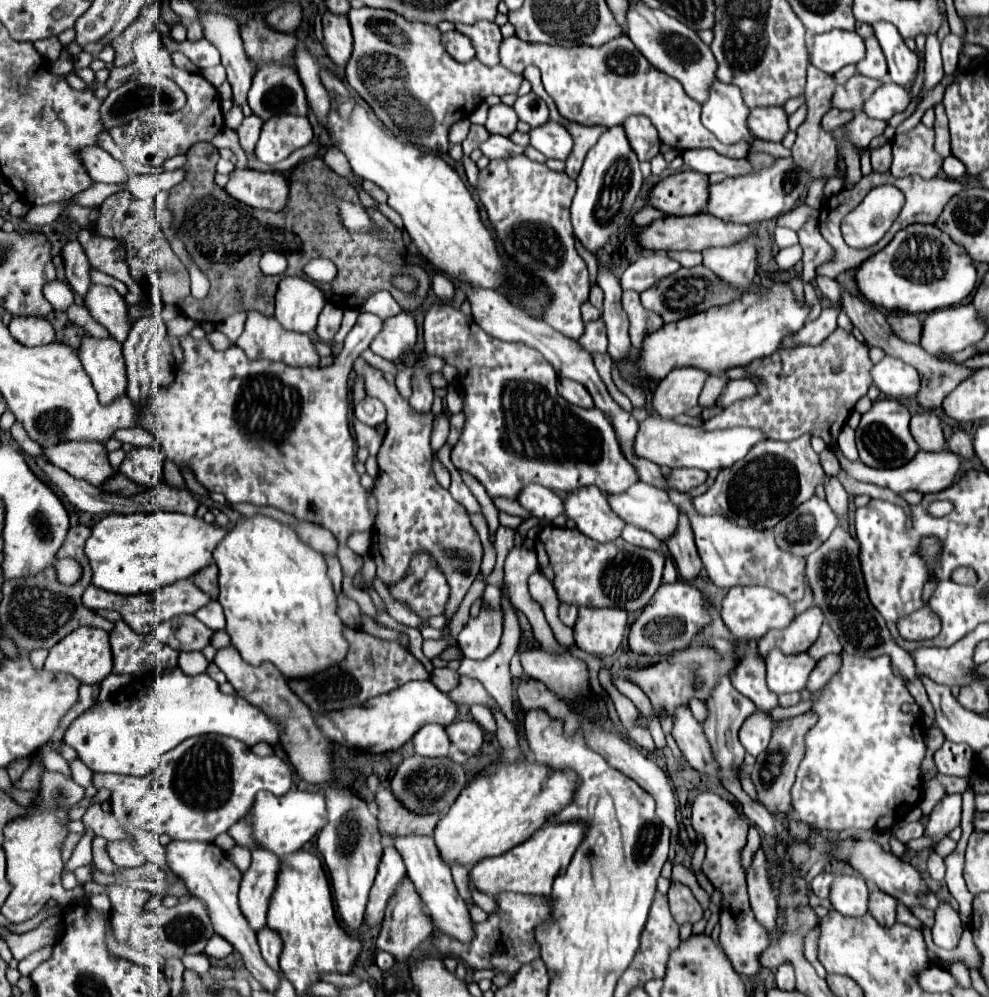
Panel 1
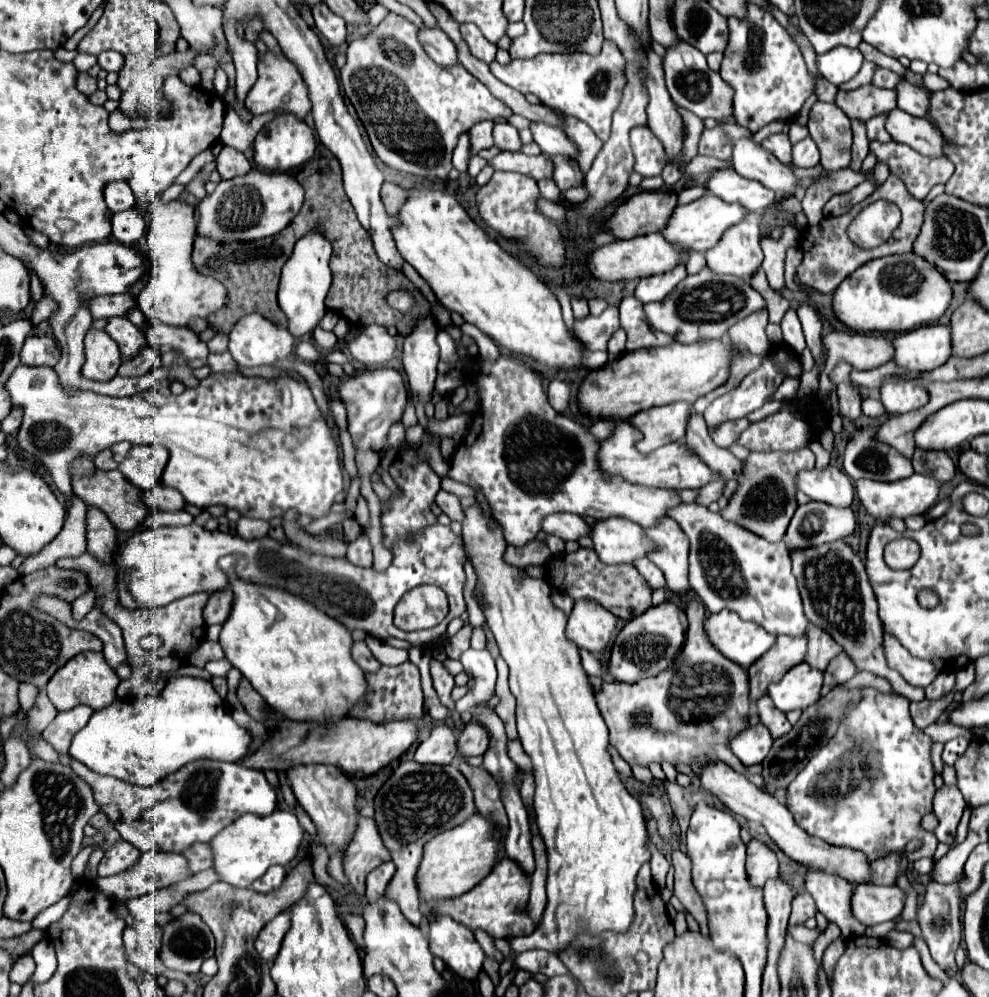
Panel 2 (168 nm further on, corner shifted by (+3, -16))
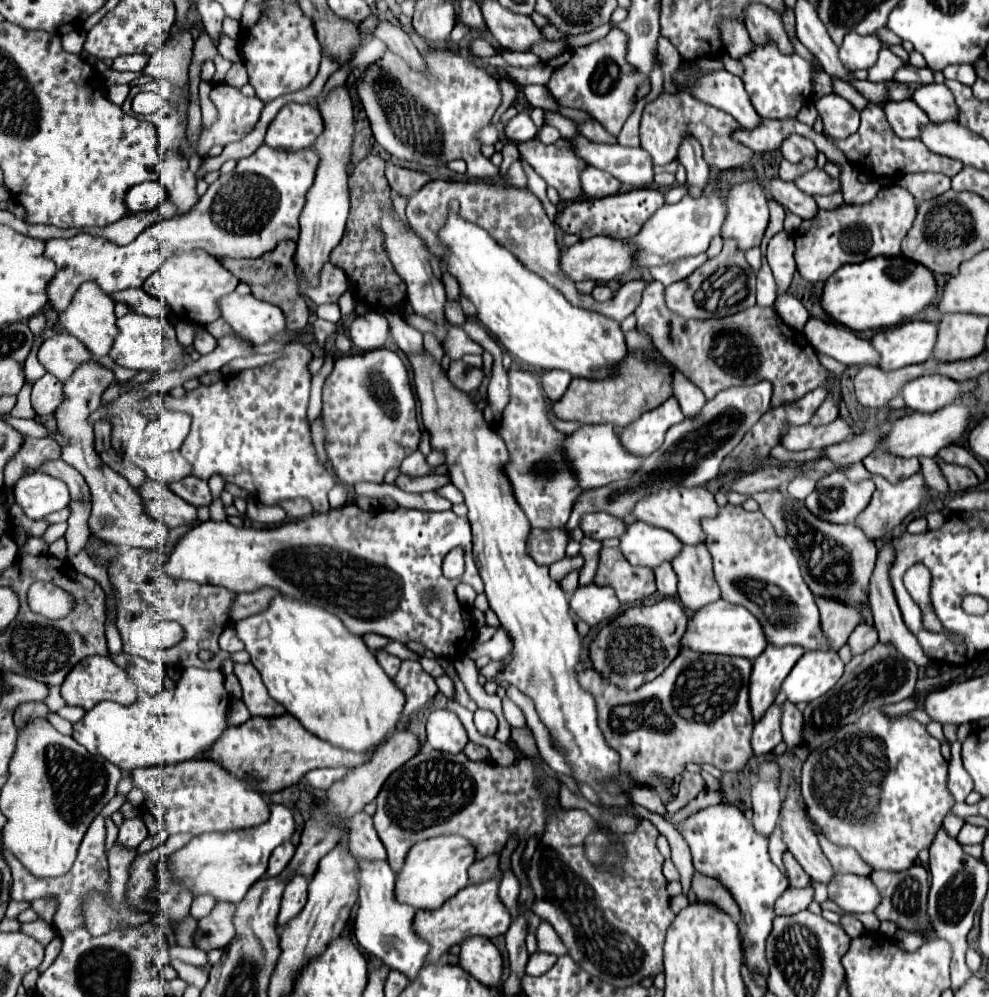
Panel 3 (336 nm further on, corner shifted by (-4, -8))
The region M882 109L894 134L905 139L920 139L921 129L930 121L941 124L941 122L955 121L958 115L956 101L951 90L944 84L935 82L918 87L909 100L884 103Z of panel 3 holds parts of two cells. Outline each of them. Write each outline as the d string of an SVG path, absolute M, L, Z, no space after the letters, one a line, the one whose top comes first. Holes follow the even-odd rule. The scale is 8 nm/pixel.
M944 84L921 85L916 89L911 100L927 114L931 122L955 121L958 115L956 101L952 92Z
M911 99L889 101L882 105L894 134L905 139L920 139L921 129L930 123L927 114Z

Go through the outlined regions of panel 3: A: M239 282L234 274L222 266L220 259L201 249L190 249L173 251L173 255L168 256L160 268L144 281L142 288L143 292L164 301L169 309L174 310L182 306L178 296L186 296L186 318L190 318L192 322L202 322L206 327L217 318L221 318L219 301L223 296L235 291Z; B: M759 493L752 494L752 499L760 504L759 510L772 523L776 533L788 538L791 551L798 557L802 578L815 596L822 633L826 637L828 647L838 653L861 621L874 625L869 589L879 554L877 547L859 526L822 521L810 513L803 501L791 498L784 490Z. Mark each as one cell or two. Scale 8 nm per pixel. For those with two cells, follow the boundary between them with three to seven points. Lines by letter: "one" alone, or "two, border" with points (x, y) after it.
A: one
B: two, border (816, 599), (827, 597), (853, 606), (858, 611), (861, 620)

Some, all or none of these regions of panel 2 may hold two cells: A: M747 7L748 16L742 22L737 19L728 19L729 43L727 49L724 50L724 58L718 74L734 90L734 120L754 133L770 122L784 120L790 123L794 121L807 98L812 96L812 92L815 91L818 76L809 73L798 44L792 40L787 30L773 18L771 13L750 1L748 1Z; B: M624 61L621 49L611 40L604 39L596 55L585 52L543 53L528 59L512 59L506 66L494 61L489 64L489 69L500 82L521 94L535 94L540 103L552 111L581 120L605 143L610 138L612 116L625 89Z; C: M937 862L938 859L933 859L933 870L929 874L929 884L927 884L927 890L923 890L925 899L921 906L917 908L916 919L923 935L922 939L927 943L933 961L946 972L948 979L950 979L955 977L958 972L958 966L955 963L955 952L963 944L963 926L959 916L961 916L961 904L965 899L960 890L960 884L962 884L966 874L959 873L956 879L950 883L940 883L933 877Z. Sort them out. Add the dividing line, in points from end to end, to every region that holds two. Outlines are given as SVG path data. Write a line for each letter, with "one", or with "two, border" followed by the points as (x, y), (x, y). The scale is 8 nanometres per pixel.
A: one
B: one
C: one

